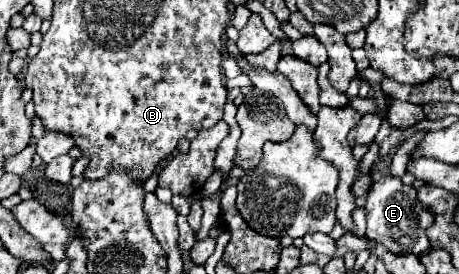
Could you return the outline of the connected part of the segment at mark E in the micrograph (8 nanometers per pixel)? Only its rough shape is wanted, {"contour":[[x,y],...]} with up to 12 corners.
{"contour":[[396,176],[374,182],[366,238],[424,254],[434,214]]}

